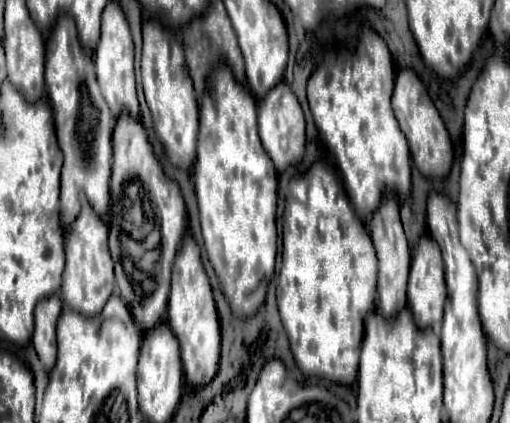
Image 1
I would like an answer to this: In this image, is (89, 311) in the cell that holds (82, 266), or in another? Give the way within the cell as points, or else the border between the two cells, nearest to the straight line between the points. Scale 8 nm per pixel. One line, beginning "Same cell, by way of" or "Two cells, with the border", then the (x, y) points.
Same cell, by way of (88, 273), (90, 304)

